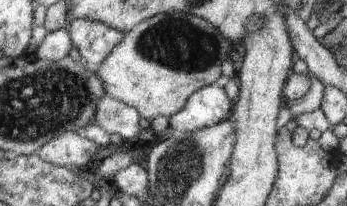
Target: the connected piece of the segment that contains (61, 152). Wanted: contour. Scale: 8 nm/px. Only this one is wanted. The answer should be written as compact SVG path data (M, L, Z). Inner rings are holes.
M66 131L64 134L53 138L50 142L42 145L36 154L44 162L58 165L59 167L78 166L85 169L86 164L96 154L98 146L94 141L86 138L83 134L74 131Z

